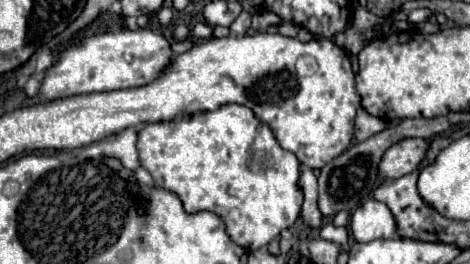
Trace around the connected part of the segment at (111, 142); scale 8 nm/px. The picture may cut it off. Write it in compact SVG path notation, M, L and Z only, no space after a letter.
M126 128L118 134L112 134L100 142L94 142L86 148L82 148L82 156L86 158L102 158L102 156L116 156L126 168L136 172L138 182L144 188L154 188L154 180L146 168L140 166L138 162L138 128Z

